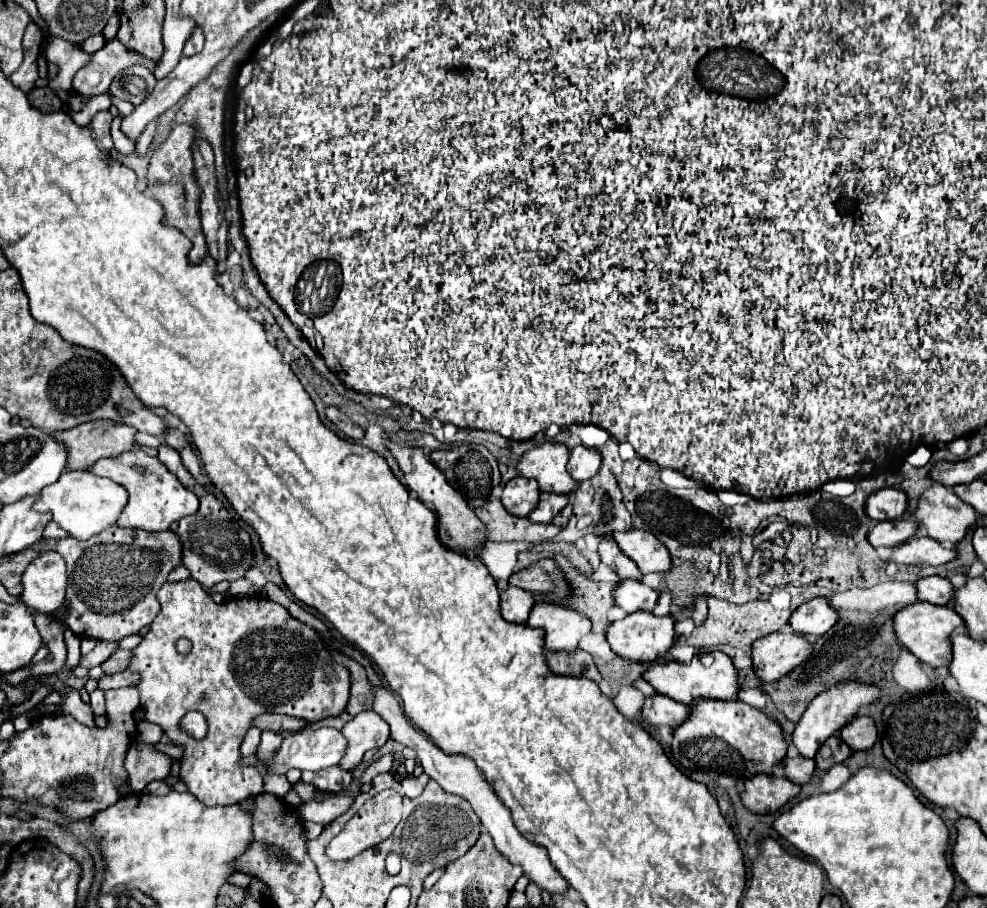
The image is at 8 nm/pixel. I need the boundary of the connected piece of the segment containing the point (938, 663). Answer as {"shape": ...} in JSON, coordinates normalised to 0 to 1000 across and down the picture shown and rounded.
{"shape":[[[925,664],[911,671],[905,677],[905,693],[907,693],[909,706],[919,717],[923,717],[933,730],[939,730],[943,735],[959,735],[964,728],[961,699],[966,695],[976,695],[978,686],[964,669],[953,669],[953,666],[943,666],[943,664]]]}

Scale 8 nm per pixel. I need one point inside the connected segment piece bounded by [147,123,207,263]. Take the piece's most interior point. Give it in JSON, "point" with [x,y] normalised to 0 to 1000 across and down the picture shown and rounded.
{"point":[172,196]}

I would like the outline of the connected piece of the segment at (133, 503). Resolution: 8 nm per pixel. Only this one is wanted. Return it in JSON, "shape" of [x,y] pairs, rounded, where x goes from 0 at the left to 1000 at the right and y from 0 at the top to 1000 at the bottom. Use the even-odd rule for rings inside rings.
{"shape":[[[135,492],[135,497],[127,497],[119,503],[100,506],[94,510],[94,514],[88,517],[94,523],[110,525],[127,536],[131,550],[127,556],[127,563],[119,569],[119,580],[131,580],[131,583],[147,583],[147,585],[167,585],[173,576],[181,574],[183,569],[196,567],[200,563],[202,550],[181,532],[181,528],[159,506],[149,501],[143,492]]]}

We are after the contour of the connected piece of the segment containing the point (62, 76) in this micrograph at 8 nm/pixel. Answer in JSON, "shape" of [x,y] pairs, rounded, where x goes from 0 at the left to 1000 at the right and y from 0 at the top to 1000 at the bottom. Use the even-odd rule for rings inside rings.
{"shape":[[[52,43],[48,52],[48,67],[60,72],[60,83],[50,89],[49,95],[59,101],[72,100],[72,87],[74,83],[90,67],[90,61],[82,56],[78,50],[72,50],[62,43]]]}

